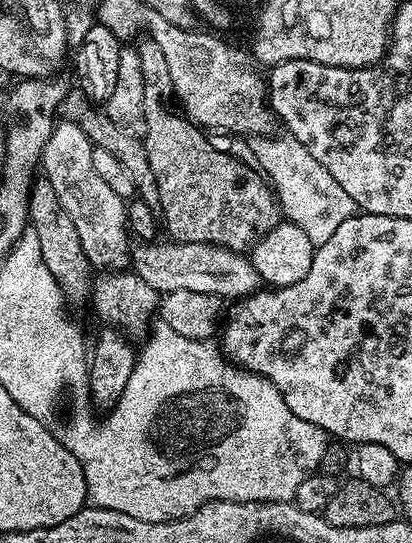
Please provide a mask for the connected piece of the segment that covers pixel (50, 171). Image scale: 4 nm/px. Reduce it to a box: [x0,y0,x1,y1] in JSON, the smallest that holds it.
[40,121,130,273]

